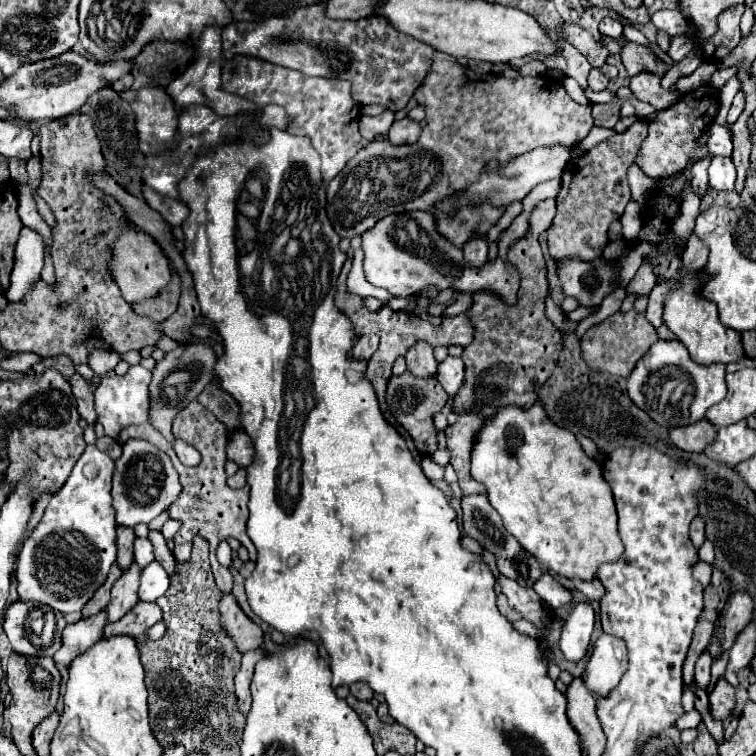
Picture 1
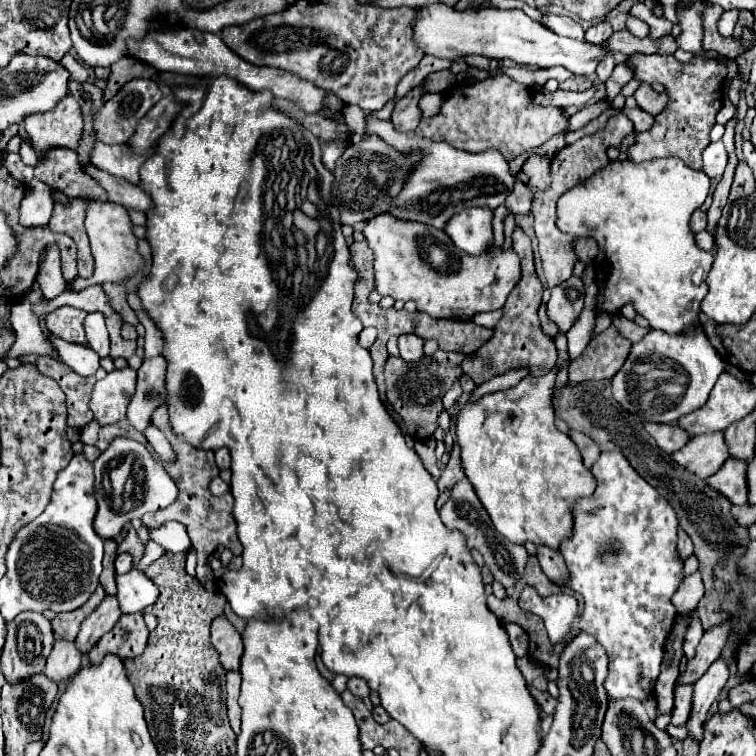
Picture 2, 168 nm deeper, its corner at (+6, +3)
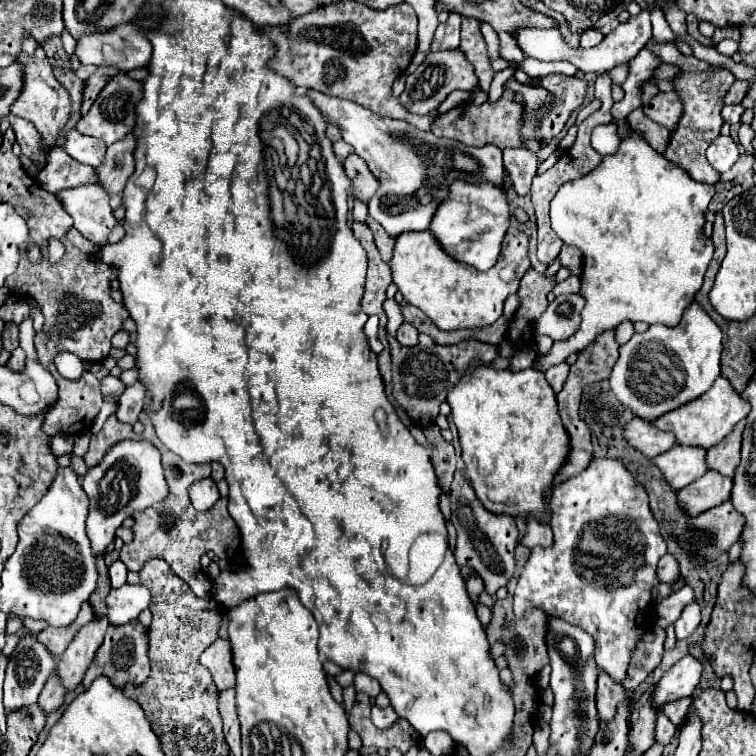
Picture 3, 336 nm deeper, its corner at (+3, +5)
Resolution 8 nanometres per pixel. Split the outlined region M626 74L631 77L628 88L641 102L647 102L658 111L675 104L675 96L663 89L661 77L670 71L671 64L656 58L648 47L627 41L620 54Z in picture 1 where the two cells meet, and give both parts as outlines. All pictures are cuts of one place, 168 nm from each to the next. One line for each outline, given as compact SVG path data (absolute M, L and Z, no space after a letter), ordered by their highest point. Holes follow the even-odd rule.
M627 41L626 44L622 45L620 58L629 77L641 75L642 72L649 72L663 77L672 67L671 64L663 63L657 59L654 52L648 47L631 41Z
M642 72L641 75L630 78L628 88L633 92L633 96L641 102L647 102L658 111L669 108L675 104L675 96L663 89L661 77Z

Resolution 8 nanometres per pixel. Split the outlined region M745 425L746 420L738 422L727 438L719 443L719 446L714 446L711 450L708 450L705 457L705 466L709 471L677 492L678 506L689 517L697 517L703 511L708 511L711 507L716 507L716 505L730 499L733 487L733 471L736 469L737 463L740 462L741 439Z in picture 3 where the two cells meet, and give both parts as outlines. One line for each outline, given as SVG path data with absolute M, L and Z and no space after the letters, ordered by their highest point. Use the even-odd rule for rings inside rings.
M746 420L738 422L719 446L707 451L705 466L708 470L716 471L717 474L723 475L723 478L733 478L733 471L740 462L741 439L745 425Z
M708 471L677 492L680 510L694 518L711 507L728 501L733 487L733 478L723 478L716 471Z

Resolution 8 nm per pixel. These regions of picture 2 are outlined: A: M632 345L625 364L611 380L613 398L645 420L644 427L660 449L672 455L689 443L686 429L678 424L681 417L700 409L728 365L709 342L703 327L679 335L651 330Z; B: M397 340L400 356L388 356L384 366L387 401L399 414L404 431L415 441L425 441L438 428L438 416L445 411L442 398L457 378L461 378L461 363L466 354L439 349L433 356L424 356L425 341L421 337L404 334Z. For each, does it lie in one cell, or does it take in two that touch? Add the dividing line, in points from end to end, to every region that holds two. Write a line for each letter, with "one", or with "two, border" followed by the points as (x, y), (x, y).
A: two, border (645, 422), (661, 422), (677, 423)
B: two, border (399, 356), (408, 363), (413, 363), (424, 356)

